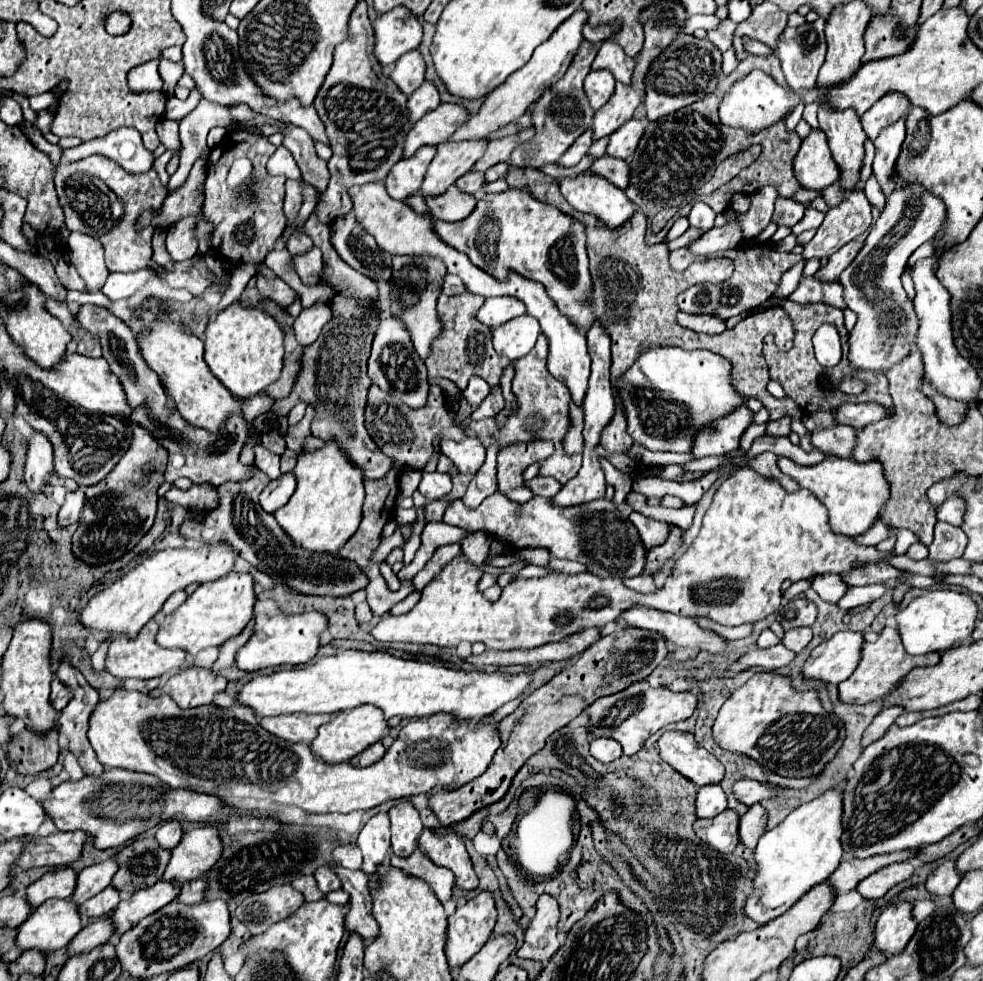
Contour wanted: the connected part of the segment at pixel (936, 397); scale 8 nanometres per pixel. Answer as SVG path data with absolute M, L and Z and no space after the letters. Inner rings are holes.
M925 382L925 394L929 394L929 398L933 398L933 402L937 406L937 414L941 414L941 418L943 418L945 424L953 426L955 422L961 422L961 414L965 414L965 410L967 410L965 402L963 404L961 402L953 402L953 400L945 398L943 394L937 394L929 386L929 382Z

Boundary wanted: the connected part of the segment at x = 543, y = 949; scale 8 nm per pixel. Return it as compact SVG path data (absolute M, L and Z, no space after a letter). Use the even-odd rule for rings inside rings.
M541 894L537 900L537 914L525 930L525 942L517 950L517 956L547 962L561 946L557 940L559 918L561 910L557 900L551 894Z

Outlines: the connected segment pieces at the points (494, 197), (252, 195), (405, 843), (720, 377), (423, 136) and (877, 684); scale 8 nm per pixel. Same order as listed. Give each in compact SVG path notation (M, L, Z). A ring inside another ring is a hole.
M509 188L505 192L487 194L461 222L437 220L435 232L443 242L465 252L475 266L495 278L507 278L507 270L513 268L519 274L541 282L559 310L565 312L577 328L591 326L593 314L587 298L591 290L591 274L583 222L537 200L525 188Z
M235 130L227 134L223 144L219 144L207 162L207 182L205 182L205 218L213 222L213 248L217 256L225 256L227 260L233 260L237 264L243 262L263 262L267 252L273 250L275 240L283 234L283 228L287 224L287 218L283 214L283 196L285 188L283 176L271 176L265 168L269 156L273 154L275 146L265 140L261 132L247 132L247 130ZM221 150L231 150L227 156L243 156L241 150L245 150L245 156L251 158L255 172L249 186L243 186L239 190L231 190L225 184L225 176L221 176Z
M411 802L397 804L389 810L391 818L391 846L397 856L409 856L415 848L415 840L419 838L423 824L417 808Z
M647 350L621 378L619 392L629 422L629 436L653 452L691 452L695 436L703 428L747 402L733 386L733 364L711 350Z
M455 102L441 104L439 108L425 114L421 120L417 120L413 124L413 128L405 140L403 156L413 156L419 150L419 146L423 146L423 144L437 146L437 144L449 140L453 136L453 132L459 130L459 126L463 126L469 120L469 116L471 116L471 112L461 104L455 104Z
M887 626L875 642L867 642L863 646L863 658L861 658L857 670L845 682L839 684L839 698L843 702L851 702L851 704L867 704L867 702L873 702L877 698L885 698L885 694L893 692L913 668L933 666L933 664L939 662L939 658L941 658L939 652L929 652L929 654L923 654L923 656L907 654L905 648L903 648L899 630Z

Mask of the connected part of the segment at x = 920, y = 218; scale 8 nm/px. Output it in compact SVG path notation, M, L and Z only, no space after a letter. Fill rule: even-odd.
M905 184L887 198L881 216L865 238L863 250L839 276L839 282L845 288L847 306L859 316L849 338L851 368L885 372L911 354L919 332L919 318L899 276L913 250L943 228L945 216L947 210L943 200L921 184Z

